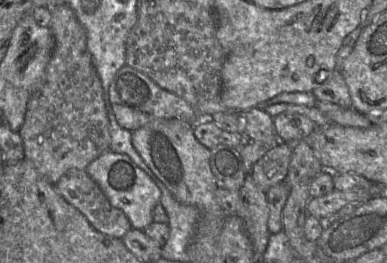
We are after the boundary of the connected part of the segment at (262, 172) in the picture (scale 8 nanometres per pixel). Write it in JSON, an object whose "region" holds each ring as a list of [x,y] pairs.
{"region":[[[281,141],[269,149],[258,160],[251,171],[252,178],[257,186],[266,193],[271,187],[285,181],[288,175],[292,150],[289,144]]]}

